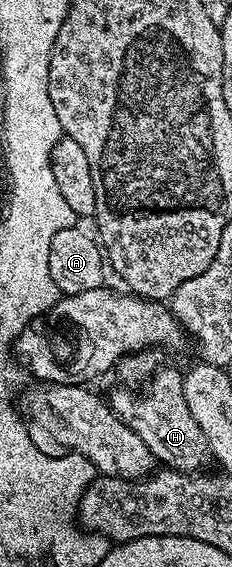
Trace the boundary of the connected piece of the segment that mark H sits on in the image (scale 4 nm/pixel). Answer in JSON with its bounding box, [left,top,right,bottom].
[107,366,210,474]

